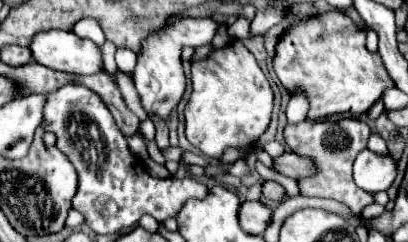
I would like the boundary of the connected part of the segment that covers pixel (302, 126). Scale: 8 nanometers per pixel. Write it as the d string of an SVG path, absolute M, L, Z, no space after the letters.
M339 118L335 122L313 122L313 120L303 120L297 126L287 124L284 129L284 139L289 148L303 158L309 158L315 164L315 176L298 180L299 194L301 196L317 196L317 198L331 198L341 204L345 204L355 216L361 214L361 210L367 204L373 204L373 194L363 192L361 188L355 186L353 176L351 176L351 166L357 154L367 148L367 140L371 136L369 124L359 120L359 118Z

